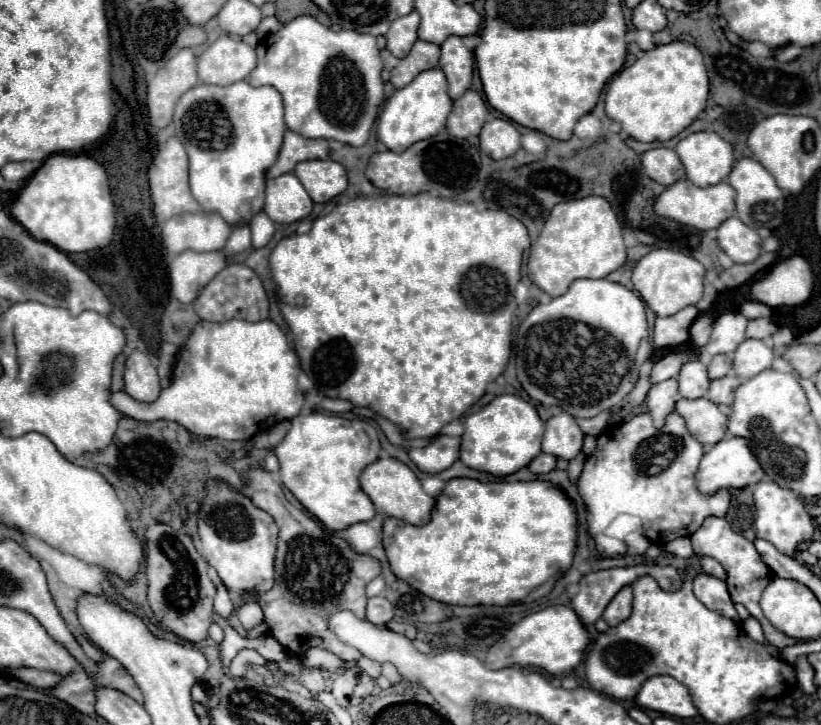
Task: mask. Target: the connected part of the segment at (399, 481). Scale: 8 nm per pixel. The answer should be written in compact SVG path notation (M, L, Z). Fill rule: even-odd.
M381 457L361 473L361 487L377 507L377 511L385 513L387 517L403 519L411 525L425 525L431 519L431 509L436 503L439 493L444 488L445 481L439 479L439 473L426 474L426 483L419 483L417 475L401 461L391 457Z

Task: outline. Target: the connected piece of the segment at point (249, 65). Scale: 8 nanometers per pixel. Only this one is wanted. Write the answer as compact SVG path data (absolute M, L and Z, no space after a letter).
M219 37L197 61L197 73L203 83L229 85L249 77L257 65L257 53L245 41Z

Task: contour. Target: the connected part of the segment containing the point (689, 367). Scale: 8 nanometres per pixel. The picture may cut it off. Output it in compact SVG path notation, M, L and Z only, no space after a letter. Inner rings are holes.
M689 361L681 369L679 377L679 393L687 399L705 397L709 391L709 377L707 377L707 365L703 361Z

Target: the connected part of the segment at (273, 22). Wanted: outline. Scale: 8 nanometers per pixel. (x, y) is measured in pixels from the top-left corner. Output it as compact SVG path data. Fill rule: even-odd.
M263 17L261 25L257 27L257 35L259 35L259 37L265 37L265 35L275 33L275 31L279 31L279 29L281 29L281 23L277 21L277 17Z

